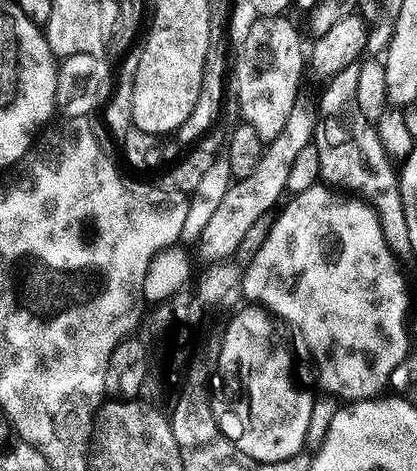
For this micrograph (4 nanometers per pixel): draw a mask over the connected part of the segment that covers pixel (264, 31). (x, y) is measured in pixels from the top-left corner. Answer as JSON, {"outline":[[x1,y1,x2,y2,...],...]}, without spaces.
{"outline":[[288,16,255,19,257,22,244,34,236,56,236,102,243,121,265,142,273,142,286,128,286,119,297,113,296,97,306,70,306,42,300,39]]}

